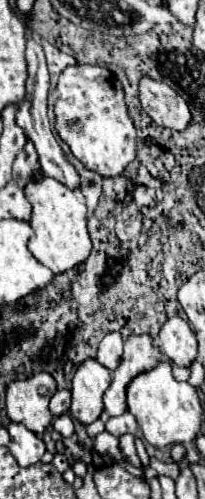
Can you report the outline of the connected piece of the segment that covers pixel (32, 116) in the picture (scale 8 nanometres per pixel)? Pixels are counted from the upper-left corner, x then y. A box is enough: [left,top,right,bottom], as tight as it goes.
[17,28,79,188]

